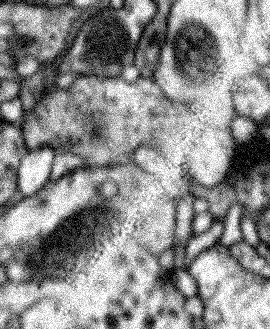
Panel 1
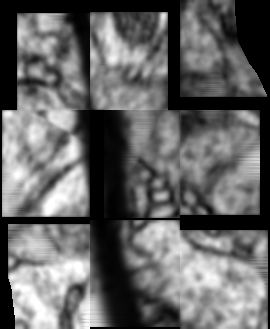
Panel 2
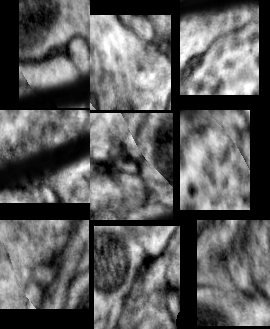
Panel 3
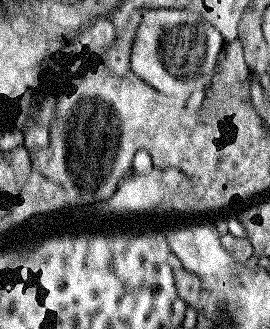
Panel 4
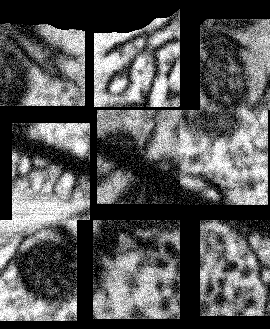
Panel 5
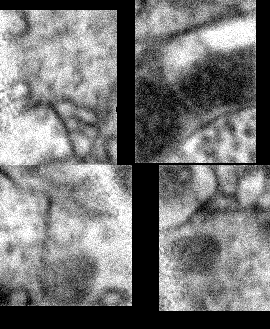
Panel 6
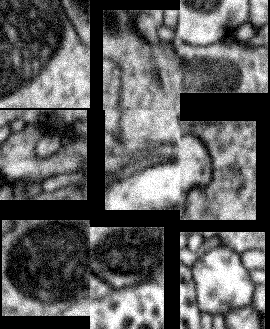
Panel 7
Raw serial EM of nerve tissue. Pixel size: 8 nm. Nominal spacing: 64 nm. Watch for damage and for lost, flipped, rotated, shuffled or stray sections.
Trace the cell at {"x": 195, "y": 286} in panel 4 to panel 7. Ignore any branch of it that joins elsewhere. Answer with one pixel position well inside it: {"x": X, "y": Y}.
{"x": 246, "y": 322}

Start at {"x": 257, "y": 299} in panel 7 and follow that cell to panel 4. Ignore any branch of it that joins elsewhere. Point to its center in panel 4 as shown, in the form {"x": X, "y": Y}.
{"x": 240, "y": 249}

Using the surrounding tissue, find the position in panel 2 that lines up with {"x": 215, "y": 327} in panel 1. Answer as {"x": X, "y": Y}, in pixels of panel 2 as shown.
{"x": 158, "y": 293}

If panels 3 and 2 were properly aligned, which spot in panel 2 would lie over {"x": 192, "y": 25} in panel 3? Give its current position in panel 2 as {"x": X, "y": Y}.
{"x": 64, "y": 254}

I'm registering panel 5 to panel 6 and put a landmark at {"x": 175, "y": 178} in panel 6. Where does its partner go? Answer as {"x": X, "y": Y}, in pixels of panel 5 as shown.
{"x": 226, "y": 70}

